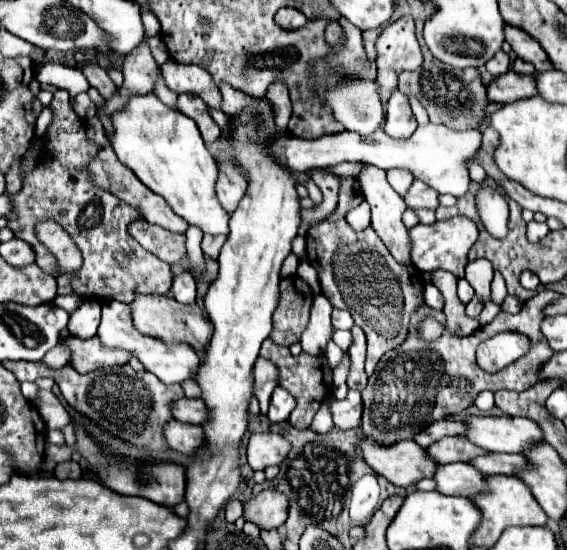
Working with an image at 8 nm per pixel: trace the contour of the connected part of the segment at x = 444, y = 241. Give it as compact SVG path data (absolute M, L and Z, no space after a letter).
M453 217L447 221L435 221L433 225L417 223L415 227L409 229L409 235L413 241L413 249L411 249L413 265L419 267L419 271L443 269L443 271L451 271L455 277L463 277L467 253L471 245L477 241L479 231L477 231L477 225L467 217Z

